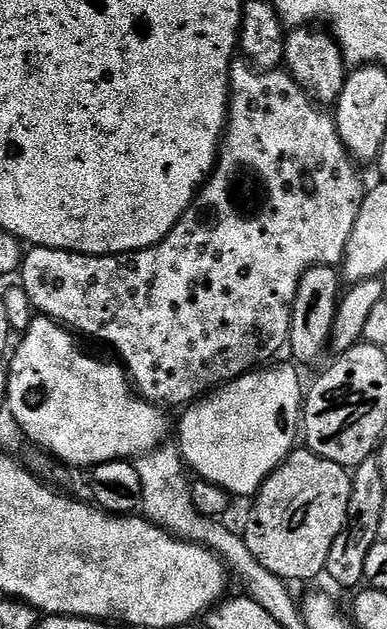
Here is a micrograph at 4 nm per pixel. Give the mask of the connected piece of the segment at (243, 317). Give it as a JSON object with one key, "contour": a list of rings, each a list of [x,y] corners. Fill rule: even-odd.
{"contour":[[[236,58],[231,62],[229,115],[215,171],[199,189],[194,204],[180,218],[175,229],[160,244],[154,244],[140,252],[126,252],[120,256],[86,256],[65,250],[32,247],[23,257],[21,286],[29,294],[29,302],[35,307],[36,313],[50,316],[76,333],[84,332],[85,335],[108,344],[120,356],[118,359],[133,381],[135,391],[150,404],[160,406],[194,404],[208,392],[228,384],[230,380],[235,380],[246,372],[258,369],[264,362],[270,361],[267,360],[270,356],[275,356],[282,348],[284,351],[288,347],[291,339],[291,311],[295,305],[295,295],[301,278],[309,268],[326,264],[342,265],[343,255],[347,252],[349,238],[353,234],[353,222],[357,222],[357,214],[361,214],[361,202],[365,195],[365,183],[363,184],[355,167],[356,161],[341,142],[341,134],[335,125],[334,115],[326,107],[312,100],[310,94],[293,79],[290,72],[286,70],[265,72],[246,59]],[[242,168],[248,168],[259,179],[259,184],[267,195],[259,212],[253,213],[252,216],[243,216],[242,210],[235,205],[235,183],[239,180],[239,171]]]}

